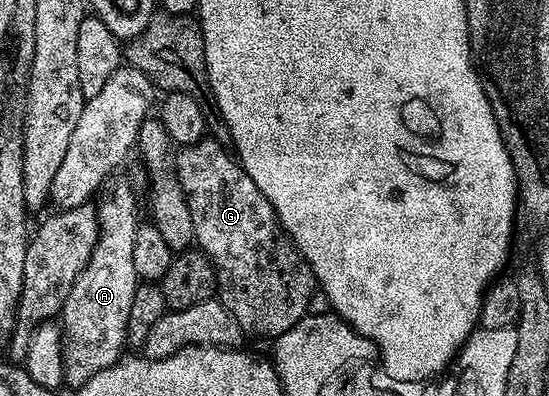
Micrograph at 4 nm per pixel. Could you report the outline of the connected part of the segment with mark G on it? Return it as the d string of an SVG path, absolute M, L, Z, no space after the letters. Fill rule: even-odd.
M204 138L195 144L180 147L175 154L175 176L181 182L181 190L193 214L198 251L203 252L216 267L219 303L225 306L225 310L229 310L229 314L233 314L233 318L237 318L248 337L278 338L285 334L285 330L308 315L310 308L307 307L311 304L311 295L317 292L317 285L315 275L311 273L311 265L279 225L273 206L269 206L269 198L257 190L257 182L245 174L238 159L214 138Z

